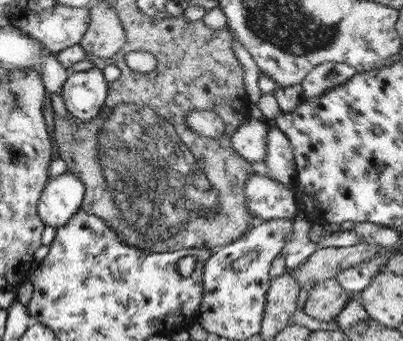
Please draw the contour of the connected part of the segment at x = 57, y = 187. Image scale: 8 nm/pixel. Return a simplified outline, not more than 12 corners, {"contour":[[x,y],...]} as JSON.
{"contour":[[70,172],[50,177],[37,199],[45,226],[79,210],[84,186]]}

